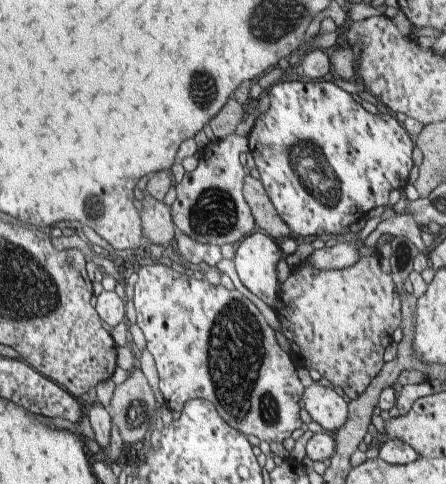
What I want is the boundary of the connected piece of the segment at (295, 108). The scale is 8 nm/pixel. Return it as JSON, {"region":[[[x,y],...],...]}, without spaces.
{"region":[[[286,81],[273,84],[268,92],[270,94],[270,107],[264,114],[260,114],[255,120],[251,134],[247,136],[249,142],[249,153],[256,160],[256,168],[260,172],[260,180],[265,188],[268,198],[272,201],[280,218],[290,227],[292,236],[318,236],[319,238],[330,238],[345,234],[349,226],[364,217],[369,217],[376,212],[389,206],[390,192],[393,190],[404,190],[408,183],[408,174],[412,170],[412,152],[416,141],[406,132],[406,129],[398,123],[392,114],[380,112],[372,114],[366,111],[355,95],[338,88],[333,81],[324,82],[298,82]]]}

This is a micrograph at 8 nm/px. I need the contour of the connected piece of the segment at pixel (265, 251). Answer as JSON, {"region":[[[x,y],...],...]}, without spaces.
{"region":[[[257,231],[249,234],[238,243],[236,256],[234,256],[234,264],[238,273],[238,278],[242,284],[261,298],[268,306],[274,308],[278,302],[278,269],[277,265],[280,258],[285,255],[281,248],[263,231]]]}

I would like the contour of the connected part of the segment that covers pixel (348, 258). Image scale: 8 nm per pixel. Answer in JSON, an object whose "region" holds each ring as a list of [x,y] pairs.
{"region":[[[337,242],[335,246],[326,246],[315,250],[307,261],[318,270],[338,270],[352,266],[359,258],[360,243]]]}

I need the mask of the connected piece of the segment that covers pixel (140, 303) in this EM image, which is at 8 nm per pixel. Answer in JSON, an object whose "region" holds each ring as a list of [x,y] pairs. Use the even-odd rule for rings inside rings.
{"region":[[[164,264],[146,265],[144,267],[135,267],[138,273],[138,280],[134,288],[133,302],[137,314],[137,324],[146,338],[146,348],[152,354],[159,376],[159,388],[162,392],[168,408],[177,417],[184,408],[186,401],[194,399],[209,400],[218,410],[218,414],[229,424],[231,428],[239,430],[243,435],[256,436],[260,440],[268,442],[282,443],[286,438],[292,436],[292,432],[296,428],[301,428],[302,419],[300,419],[299,402],[304,394],[304,386],[298,376],[296,376],[296,368],[292,366],[290,356],[280,347],[276,338],[276,331],[270,327],[266,319],[258,310],[256,305],[249,300],[244,294],[237,289],[228,290],[223,285],[212,285],[205,278],[198,280],[193,276],[181,274],[172,267]]]}

